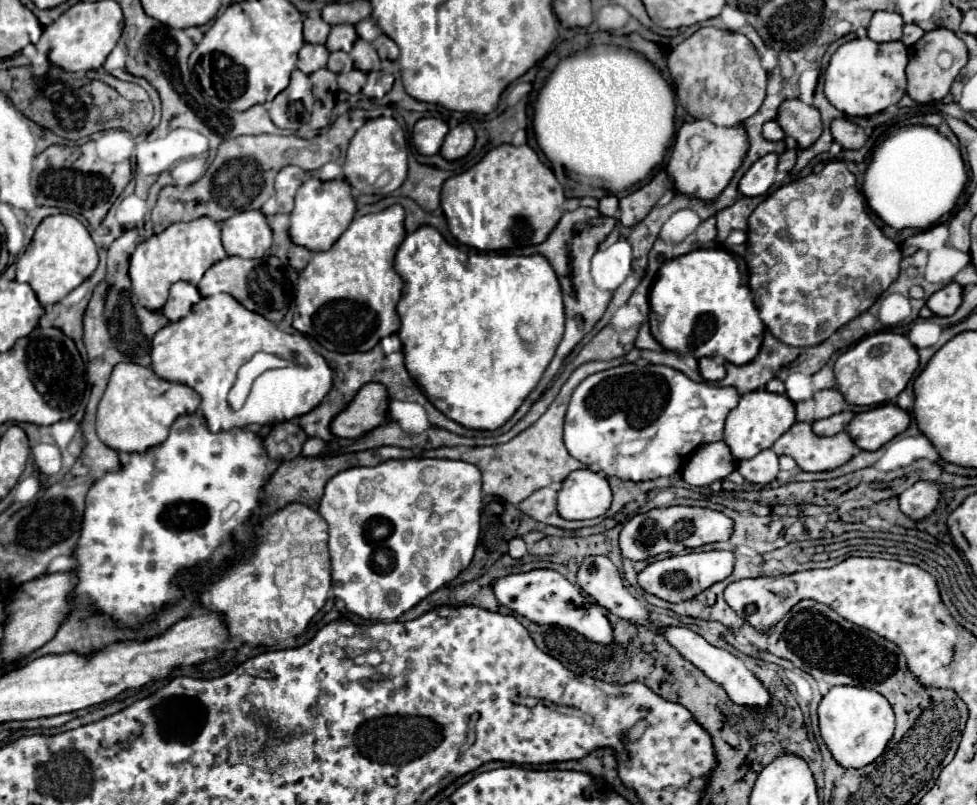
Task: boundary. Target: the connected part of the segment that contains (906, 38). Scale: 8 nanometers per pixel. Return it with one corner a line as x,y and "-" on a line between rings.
907,24
907,26
903,28
903,38
901,38
901,42
903,42
905,46
913,46
923,34
925,34
925,32
923,32
917,24

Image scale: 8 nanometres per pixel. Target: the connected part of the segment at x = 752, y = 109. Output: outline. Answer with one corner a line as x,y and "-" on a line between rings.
699,28
693,36
683,40
669,54
669,72
677,90
677,102
697,120
711,120
717,126
739,126
753,116
765,100
767,72
761,66
755,46
739,32
727,32
719,28

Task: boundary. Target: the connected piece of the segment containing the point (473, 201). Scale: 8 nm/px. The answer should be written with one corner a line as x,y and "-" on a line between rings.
527,144
493,148
473,168
445,180
441,190
441,208
451,236
477,250
511,250
541,244
561,218
563,202
565,194
555,174

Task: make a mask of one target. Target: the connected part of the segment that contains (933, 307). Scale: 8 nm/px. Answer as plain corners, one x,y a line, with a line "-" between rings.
957,282
947,284
927,300
927,308
935,316
951,316
961,304
961,286

